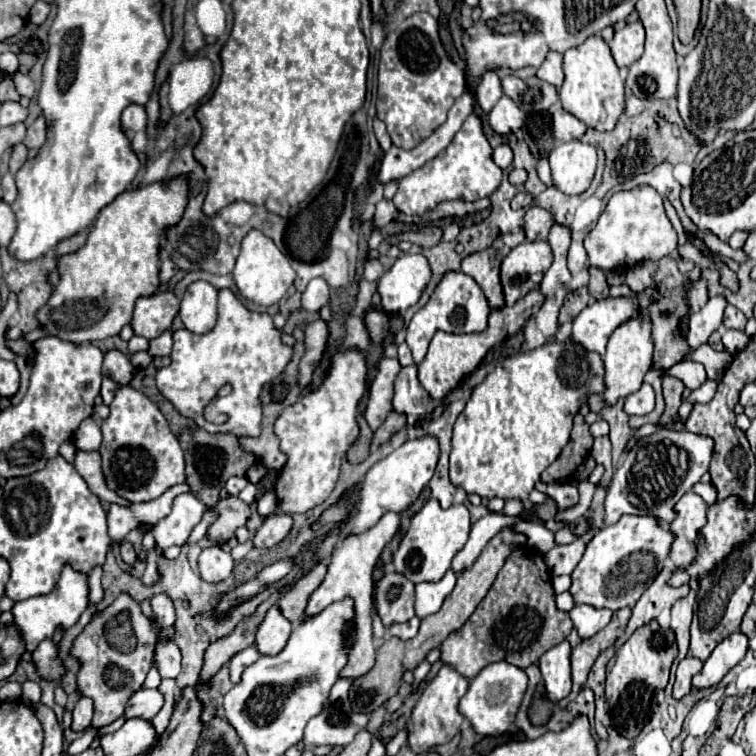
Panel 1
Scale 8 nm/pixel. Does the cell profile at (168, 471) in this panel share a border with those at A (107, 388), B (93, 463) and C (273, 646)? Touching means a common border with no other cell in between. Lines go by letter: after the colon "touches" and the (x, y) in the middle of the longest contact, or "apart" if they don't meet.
A: touches (113, 396)
B: touches (105, 480)
C: apart

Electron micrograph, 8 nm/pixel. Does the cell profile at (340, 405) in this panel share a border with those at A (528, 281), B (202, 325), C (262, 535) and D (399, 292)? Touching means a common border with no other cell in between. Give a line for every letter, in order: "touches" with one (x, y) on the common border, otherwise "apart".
A: apart
B: apart
C: touches (285, 513)
D: apart

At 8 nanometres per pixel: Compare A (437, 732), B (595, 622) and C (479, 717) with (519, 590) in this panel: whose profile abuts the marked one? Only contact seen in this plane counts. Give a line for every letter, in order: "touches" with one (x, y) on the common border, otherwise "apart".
A: touches (457, 671)
B: touches (570, 619)
C: touches (495, 662)

